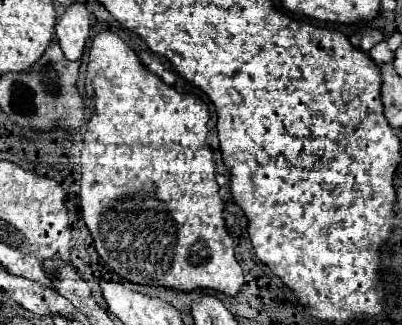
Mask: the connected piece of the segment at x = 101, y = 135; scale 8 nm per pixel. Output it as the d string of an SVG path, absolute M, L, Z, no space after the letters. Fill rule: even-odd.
M101 29L91 43L89 49L89 63L87 63L87 75L85 75L85 91L87 97L93 105L91 117L87 123L85 139L83 139L83 153L81 153L81 215L93 235L95 249L101 255L101 259L125 281L133 283L143 283L143 285L163 285L163 287L173 287L179 291L193 291L197 287L203 289L217 289L227 295L235 295L241 285L243 285L243 269L235 259L235 243L233 237L227 231L225 219L223 219L223 201L219 197L219 185L215 181L215 161L213 161L213 151L207 145L207 121L211 119L211 113L207 109L207 103L195 95L195 93L181 93L175 87L167 85L161 77L151 73L135 55L135 51L113 31ZM153 271L153 281L145 281L147 273Z

